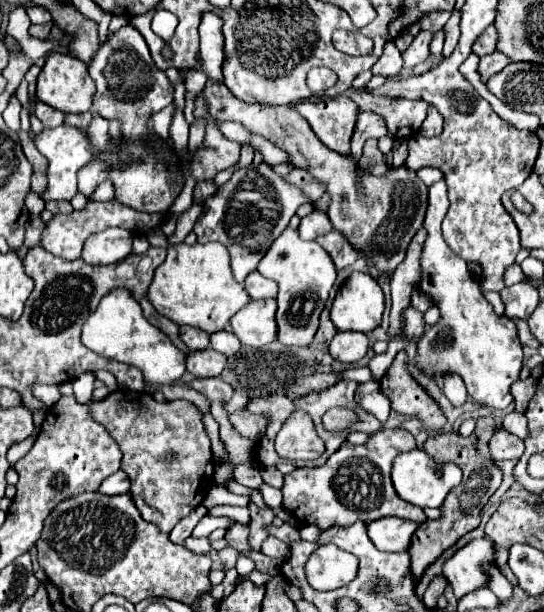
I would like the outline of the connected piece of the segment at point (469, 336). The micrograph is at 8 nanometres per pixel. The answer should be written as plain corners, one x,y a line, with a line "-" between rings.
442,179
428,188
427,216
425,216
425,224
423,224
427,230
427,240
425,240
425,246
421,252
421,278
427,278
427,280
419,280
419,290
435,302
435,306
441,312
441,320
435,326
431,326
423,334
423,338
417,340
417,354
415,354
413,362
429,378
435,378
435,376
441,378
445,374
459,374
465,380
467,394
475,402
481,402
483,406
489,406
495,410
505,410
513,402
509,388
519,378
519,370
521,370
521,362
523,362
521,342
517,338
515,324
509,318
501,318
493,312
493,306
481,294
479,282
469,272
467,262
461,256
453,254
453,250
445,244
445,240
441,236
441,220
444,219
449,206
447,185
445,179

